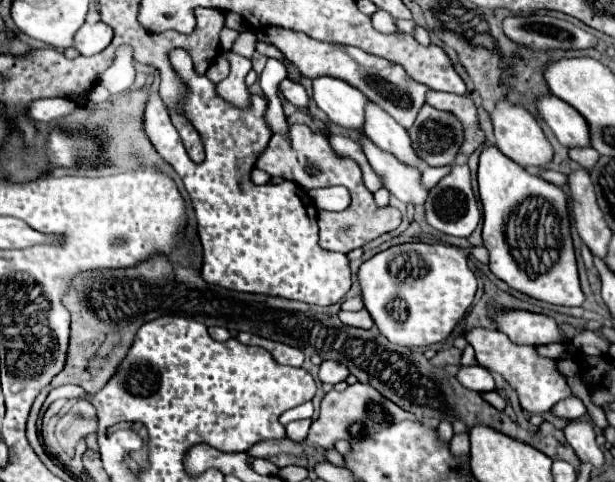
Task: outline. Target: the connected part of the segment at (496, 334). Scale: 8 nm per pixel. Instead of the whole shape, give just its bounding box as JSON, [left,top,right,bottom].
[463,329,571,413]

